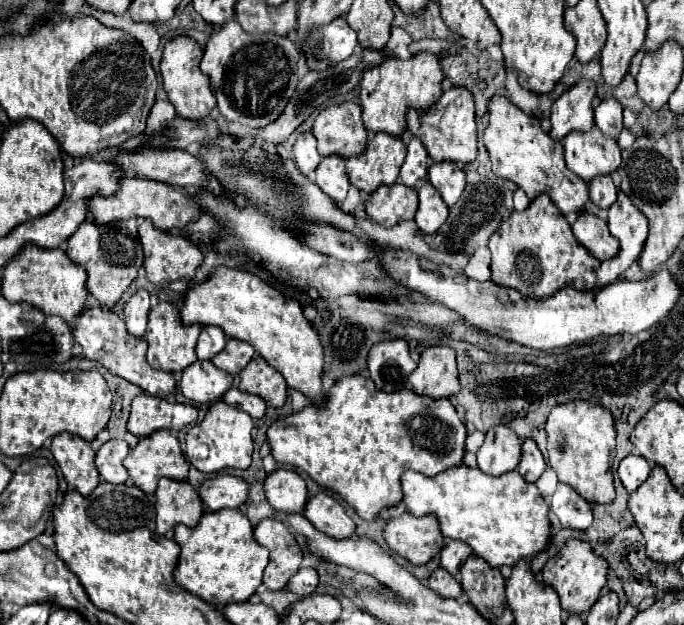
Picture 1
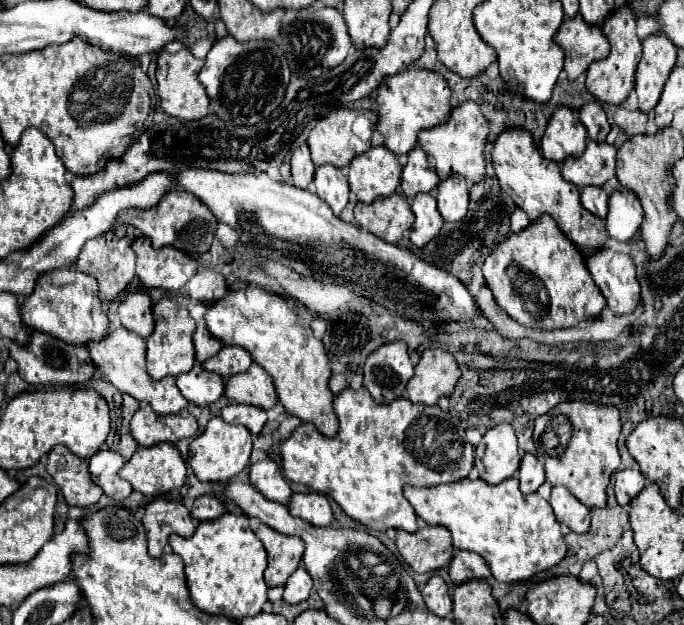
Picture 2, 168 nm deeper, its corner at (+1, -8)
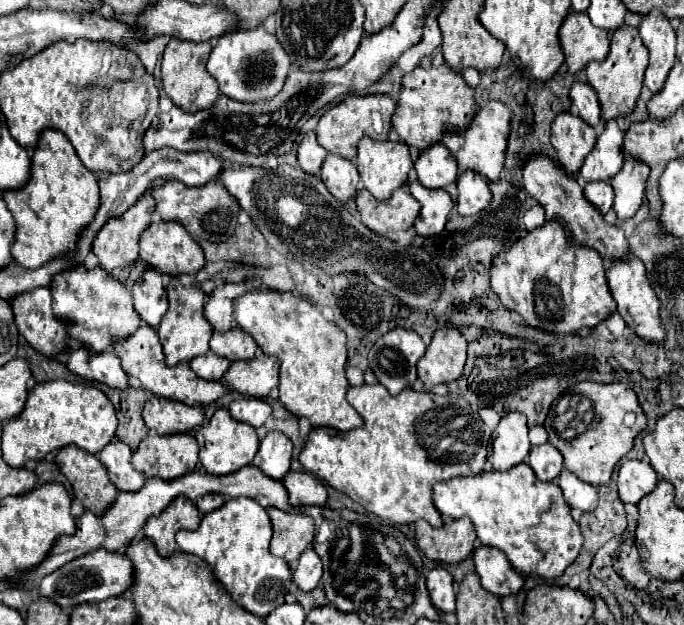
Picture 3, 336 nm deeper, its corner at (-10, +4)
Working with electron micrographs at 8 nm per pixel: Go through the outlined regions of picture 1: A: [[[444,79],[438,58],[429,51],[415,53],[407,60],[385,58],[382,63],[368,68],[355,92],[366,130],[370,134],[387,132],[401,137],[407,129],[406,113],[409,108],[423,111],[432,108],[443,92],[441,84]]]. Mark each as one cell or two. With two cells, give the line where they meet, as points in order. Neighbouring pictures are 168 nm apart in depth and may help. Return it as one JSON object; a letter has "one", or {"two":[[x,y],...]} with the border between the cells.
{"A":"one"}

